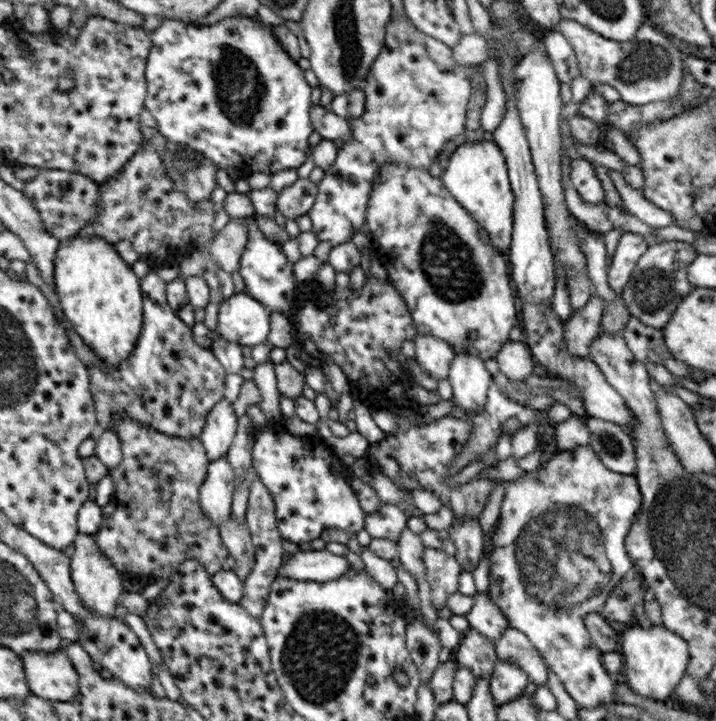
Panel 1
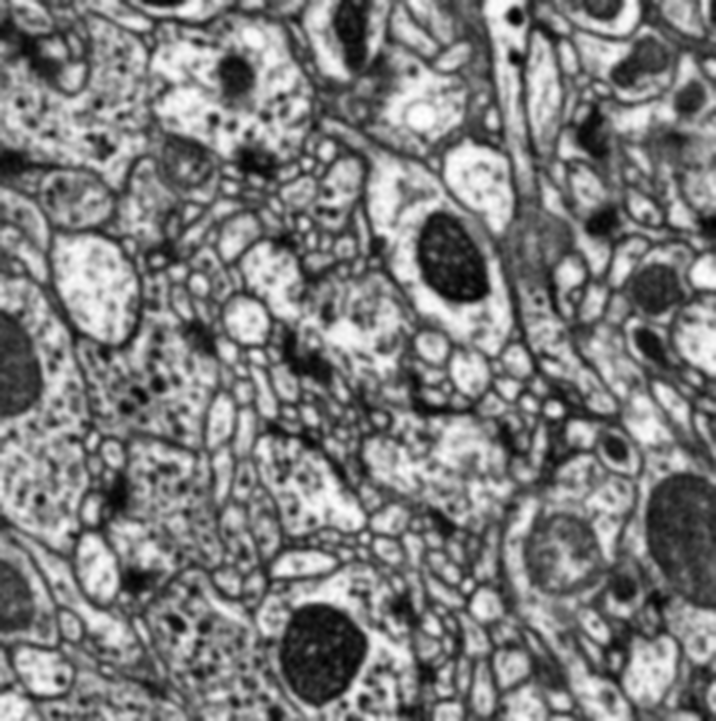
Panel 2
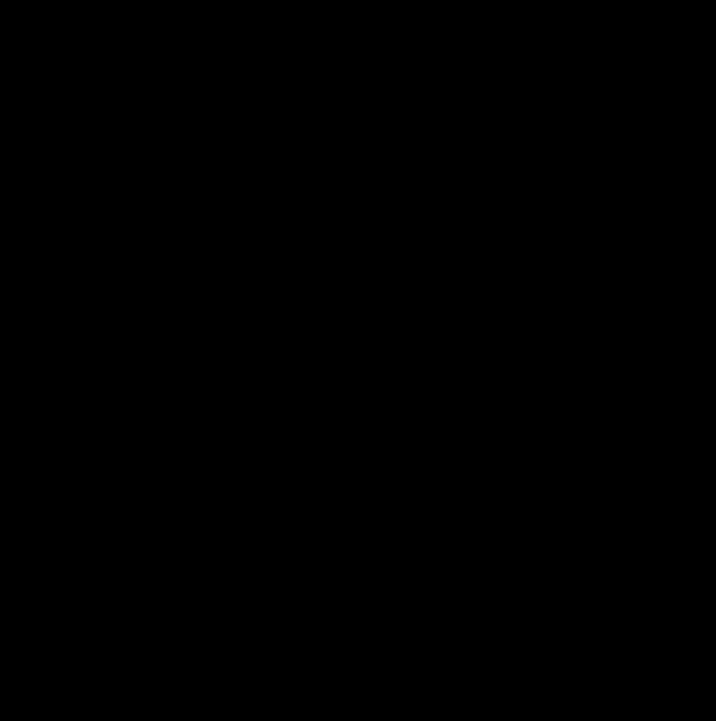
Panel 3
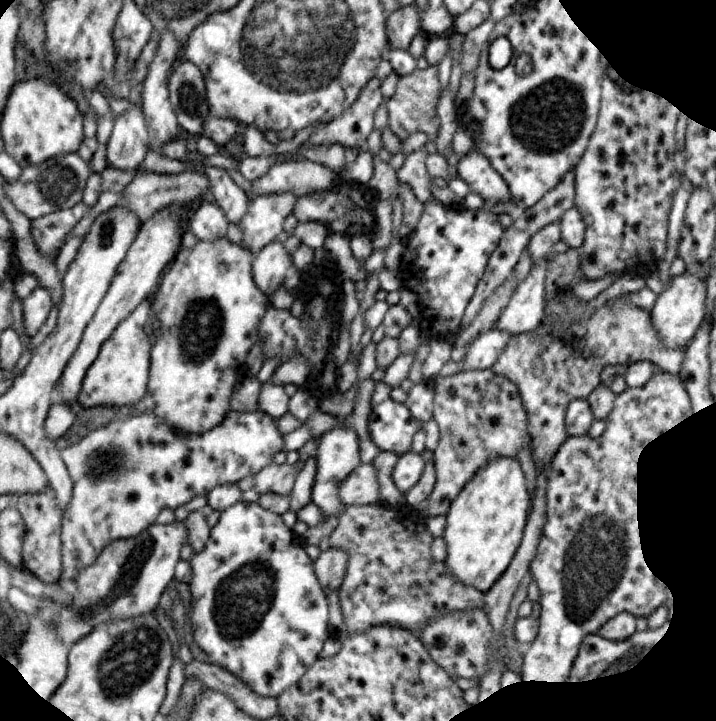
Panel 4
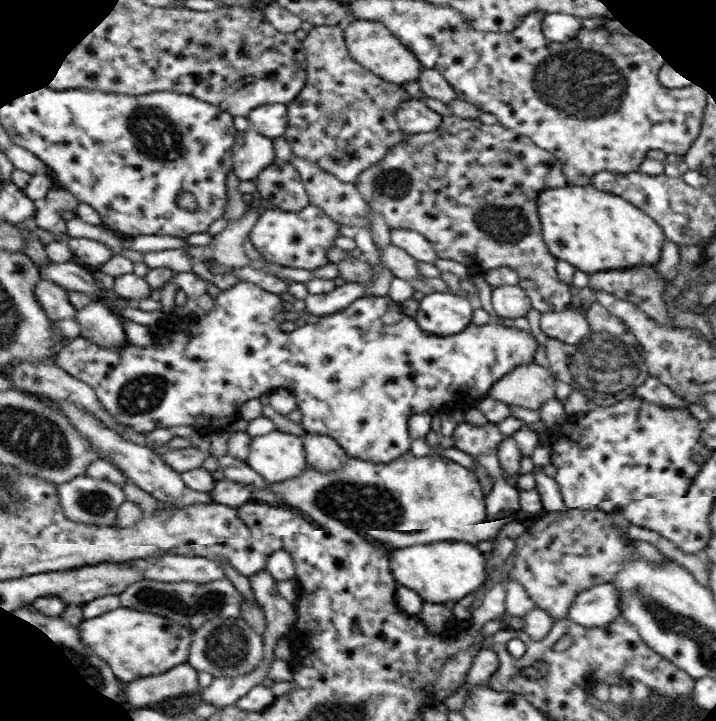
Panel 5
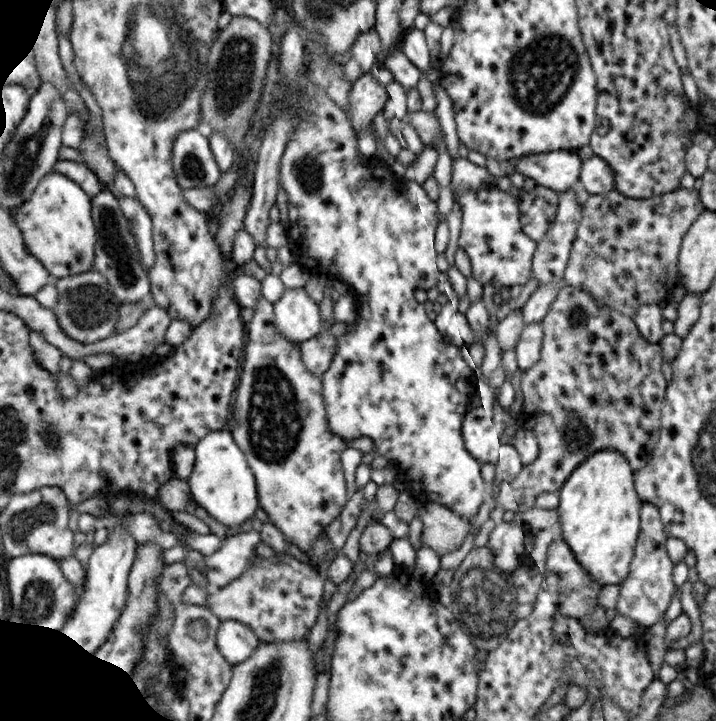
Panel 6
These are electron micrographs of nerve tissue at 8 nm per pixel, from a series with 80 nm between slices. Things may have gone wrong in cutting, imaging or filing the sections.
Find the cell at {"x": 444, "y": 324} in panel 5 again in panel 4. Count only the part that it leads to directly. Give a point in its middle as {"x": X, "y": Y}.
{"x": 392, "y": 427}

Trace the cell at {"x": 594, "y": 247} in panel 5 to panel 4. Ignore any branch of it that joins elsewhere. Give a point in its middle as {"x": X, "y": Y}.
{"x": 485, "y": 522}

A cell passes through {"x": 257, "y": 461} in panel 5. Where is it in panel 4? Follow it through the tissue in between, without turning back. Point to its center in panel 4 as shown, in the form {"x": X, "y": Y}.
{"x": 262, "y": 221}

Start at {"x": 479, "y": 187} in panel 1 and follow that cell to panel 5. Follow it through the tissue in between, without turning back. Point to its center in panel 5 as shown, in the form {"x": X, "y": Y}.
{"x": 438, "y": 573}

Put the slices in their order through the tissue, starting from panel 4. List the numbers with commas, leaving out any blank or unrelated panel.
4, 1, 2, 6, 5

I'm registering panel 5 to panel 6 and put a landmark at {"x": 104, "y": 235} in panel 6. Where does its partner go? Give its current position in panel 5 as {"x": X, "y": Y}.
{"x": 164, "y": 603}

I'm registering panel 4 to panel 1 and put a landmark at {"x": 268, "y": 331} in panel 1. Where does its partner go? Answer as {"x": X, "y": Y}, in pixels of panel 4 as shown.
{"x": 376, "y": 400}

